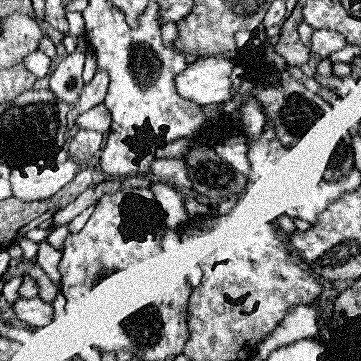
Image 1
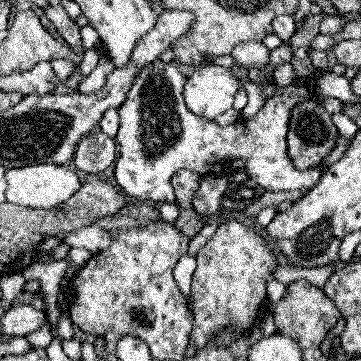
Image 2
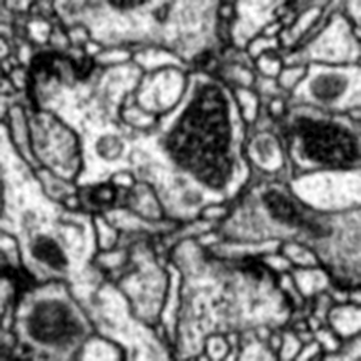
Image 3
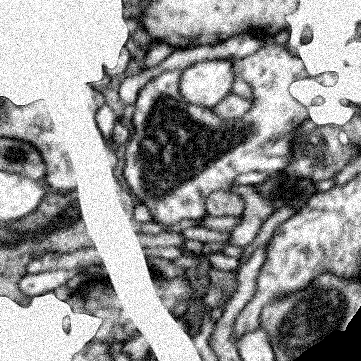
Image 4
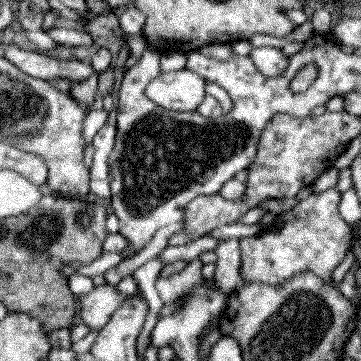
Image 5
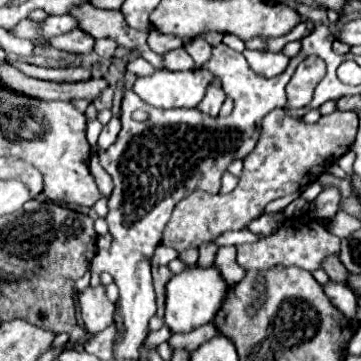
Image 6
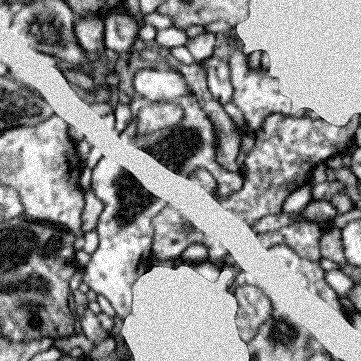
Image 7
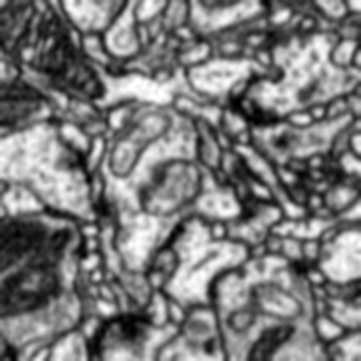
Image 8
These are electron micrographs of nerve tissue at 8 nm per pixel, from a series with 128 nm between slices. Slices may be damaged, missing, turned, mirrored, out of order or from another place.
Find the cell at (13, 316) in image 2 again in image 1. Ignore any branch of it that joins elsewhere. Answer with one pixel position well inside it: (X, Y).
(37, 313)

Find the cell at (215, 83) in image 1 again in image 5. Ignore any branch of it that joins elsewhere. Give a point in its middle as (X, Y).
(183, 90)

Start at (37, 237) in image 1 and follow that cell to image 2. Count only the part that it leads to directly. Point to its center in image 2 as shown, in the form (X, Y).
(95, 239)

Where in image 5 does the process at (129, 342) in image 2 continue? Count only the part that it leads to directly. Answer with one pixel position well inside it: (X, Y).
(181, 331)

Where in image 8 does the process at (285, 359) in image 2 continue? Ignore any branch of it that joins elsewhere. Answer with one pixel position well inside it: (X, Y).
(197, 354)

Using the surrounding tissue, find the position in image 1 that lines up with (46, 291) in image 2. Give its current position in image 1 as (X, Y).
(36, 279)

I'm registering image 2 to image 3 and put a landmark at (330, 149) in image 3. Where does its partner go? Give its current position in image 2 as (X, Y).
(30, 149)

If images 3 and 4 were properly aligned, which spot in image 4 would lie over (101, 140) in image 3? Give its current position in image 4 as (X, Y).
(283, 131)

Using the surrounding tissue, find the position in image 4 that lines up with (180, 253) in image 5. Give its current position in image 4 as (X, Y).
(191, 249)

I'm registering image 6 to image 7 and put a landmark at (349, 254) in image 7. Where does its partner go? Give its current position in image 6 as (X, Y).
(336, 267)

